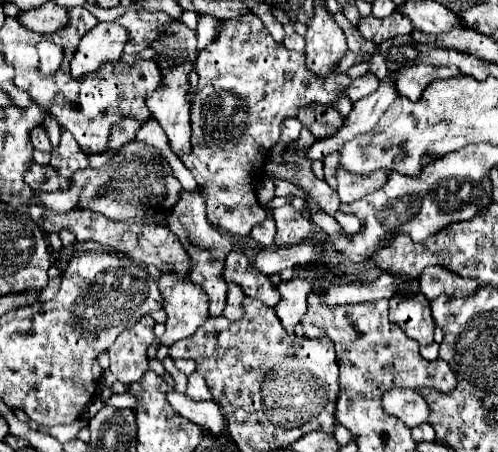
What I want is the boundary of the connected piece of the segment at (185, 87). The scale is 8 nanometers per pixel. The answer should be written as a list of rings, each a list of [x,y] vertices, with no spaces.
[[[175,19],[169,29],[161,31],[157,39],[151,41],[149,45],[155,51],[155,63],[161,71],[161,85],[157,91],[147,95],[147,107],[153,119],[159,121],[163,131],[169,137],[169,145],[175,155],[187,153],[191,149],[191,123],[189,123],[189,73],[195,69],[197,61],[197,31],[189,29],[183,21]]]

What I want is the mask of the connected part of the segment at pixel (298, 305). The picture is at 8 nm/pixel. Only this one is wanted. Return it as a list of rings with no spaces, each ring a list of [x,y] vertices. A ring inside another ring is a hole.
[[[305,267],[299,271],[297,277],[279,285],[283,301],[279,301],[279,305],[275,305],[273,311],[289,335],[307,311],[307,293],[313,289],[311,277],[323,277],[323,273],[319,273],[317,267]]]

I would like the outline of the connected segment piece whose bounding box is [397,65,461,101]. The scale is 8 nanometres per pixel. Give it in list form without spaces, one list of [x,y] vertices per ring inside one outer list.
[[[415,65],[415,67],[403,67],[399,71],[397,89],[399,95],[419,101],[425,85],[429,85],[435,79],[447,79],[447,77],[459,77],[461,71],[457,67],[437,67],[437,65]]]

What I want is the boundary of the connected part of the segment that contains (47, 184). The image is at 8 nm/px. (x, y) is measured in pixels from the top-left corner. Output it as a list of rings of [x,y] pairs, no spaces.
[[[31,161],[27,173],[25,173],[25,183],[33,189],[33,191],[57,191],[57,189],[67,189],[67,185],[71,183],[69,179],[63,179],[55,173],[55,169],[51,169],[51,165],[39,165],[35,161]]]

